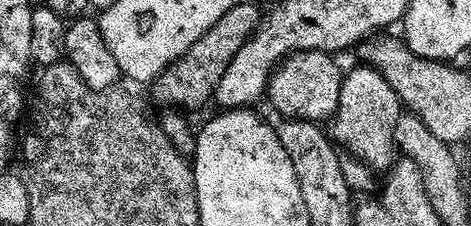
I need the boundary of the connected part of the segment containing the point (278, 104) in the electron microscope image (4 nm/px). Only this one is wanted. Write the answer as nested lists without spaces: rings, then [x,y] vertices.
[[[294,51],[274,67],[272,75],[269,76],[267,99],[273,102],[274,109],[281,114],[281,117],[306,119],[309,123],[320,124],[321,119],[328,120],[336,112],[343,71],[342,68],[337,68],[337,63],[333,59],[336,58],[327,51]]]

